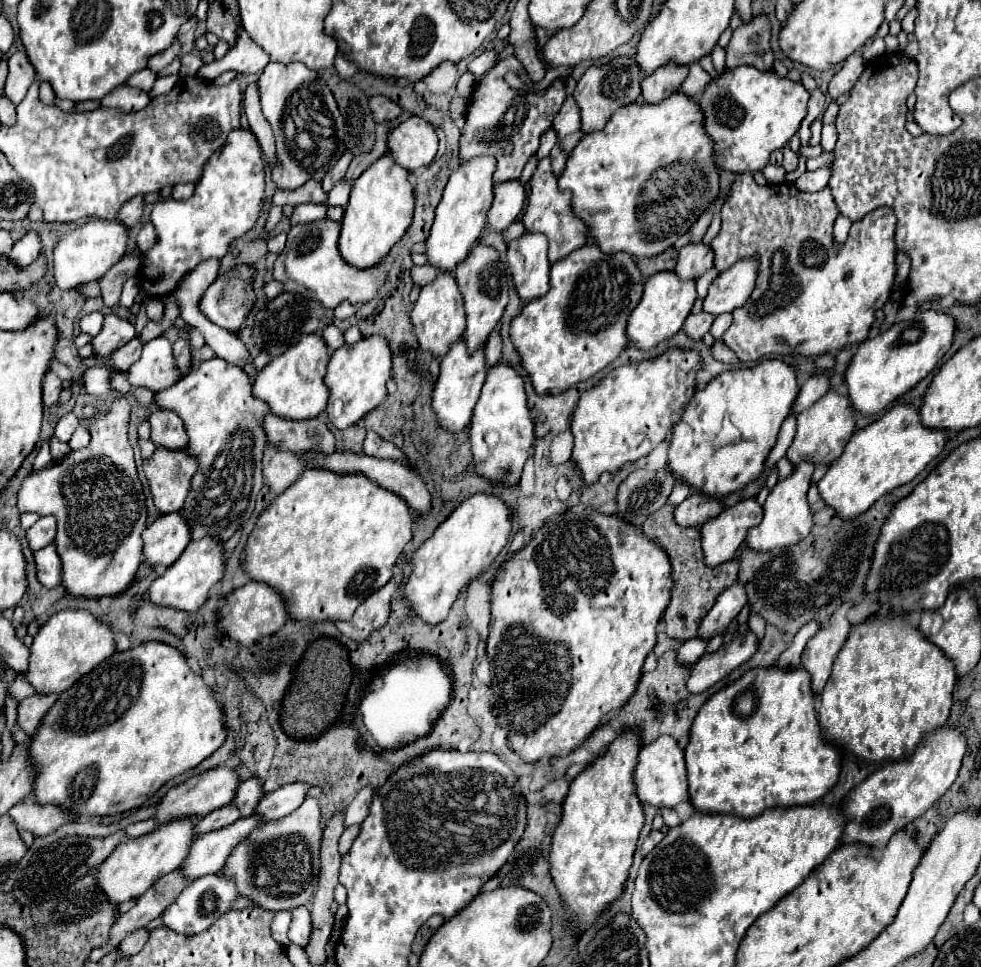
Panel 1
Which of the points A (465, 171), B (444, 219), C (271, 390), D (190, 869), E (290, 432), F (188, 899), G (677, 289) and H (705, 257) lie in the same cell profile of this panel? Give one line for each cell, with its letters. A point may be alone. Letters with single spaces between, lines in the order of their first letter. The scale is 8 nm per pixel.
A B
C
D
E
F
G
H

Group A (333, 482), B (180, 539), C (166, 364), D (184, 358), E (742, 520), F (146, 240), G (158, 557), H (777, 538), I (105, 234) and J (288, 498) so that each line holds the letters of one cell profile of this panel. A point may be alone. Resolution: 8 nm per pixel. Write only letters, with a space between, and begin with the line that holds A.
A J
B G
C
D
E
F
H
I

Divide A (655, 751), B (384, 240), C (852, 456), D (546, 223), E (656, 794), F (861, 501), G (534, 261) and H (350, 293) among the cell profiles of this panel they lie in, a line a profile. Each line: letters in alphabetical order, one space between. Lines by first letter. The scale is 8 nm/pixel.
A E
B
C F
D
G
H

